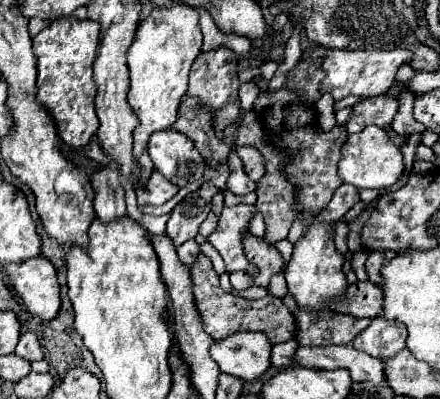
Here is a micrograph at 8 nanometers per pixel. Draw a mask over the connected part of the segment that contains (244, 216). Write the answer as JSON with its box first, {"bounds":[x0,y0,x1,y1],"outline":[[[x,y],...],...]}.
{"bounds":[208,205,258,273],"outline":[[[254,205],[224,207],[216,231],[208,237],[208,243],[212,243],[222,255],[228,273],[248,269],[248,259],[242,249],[242,239],[256,213],[258,211]]]}

